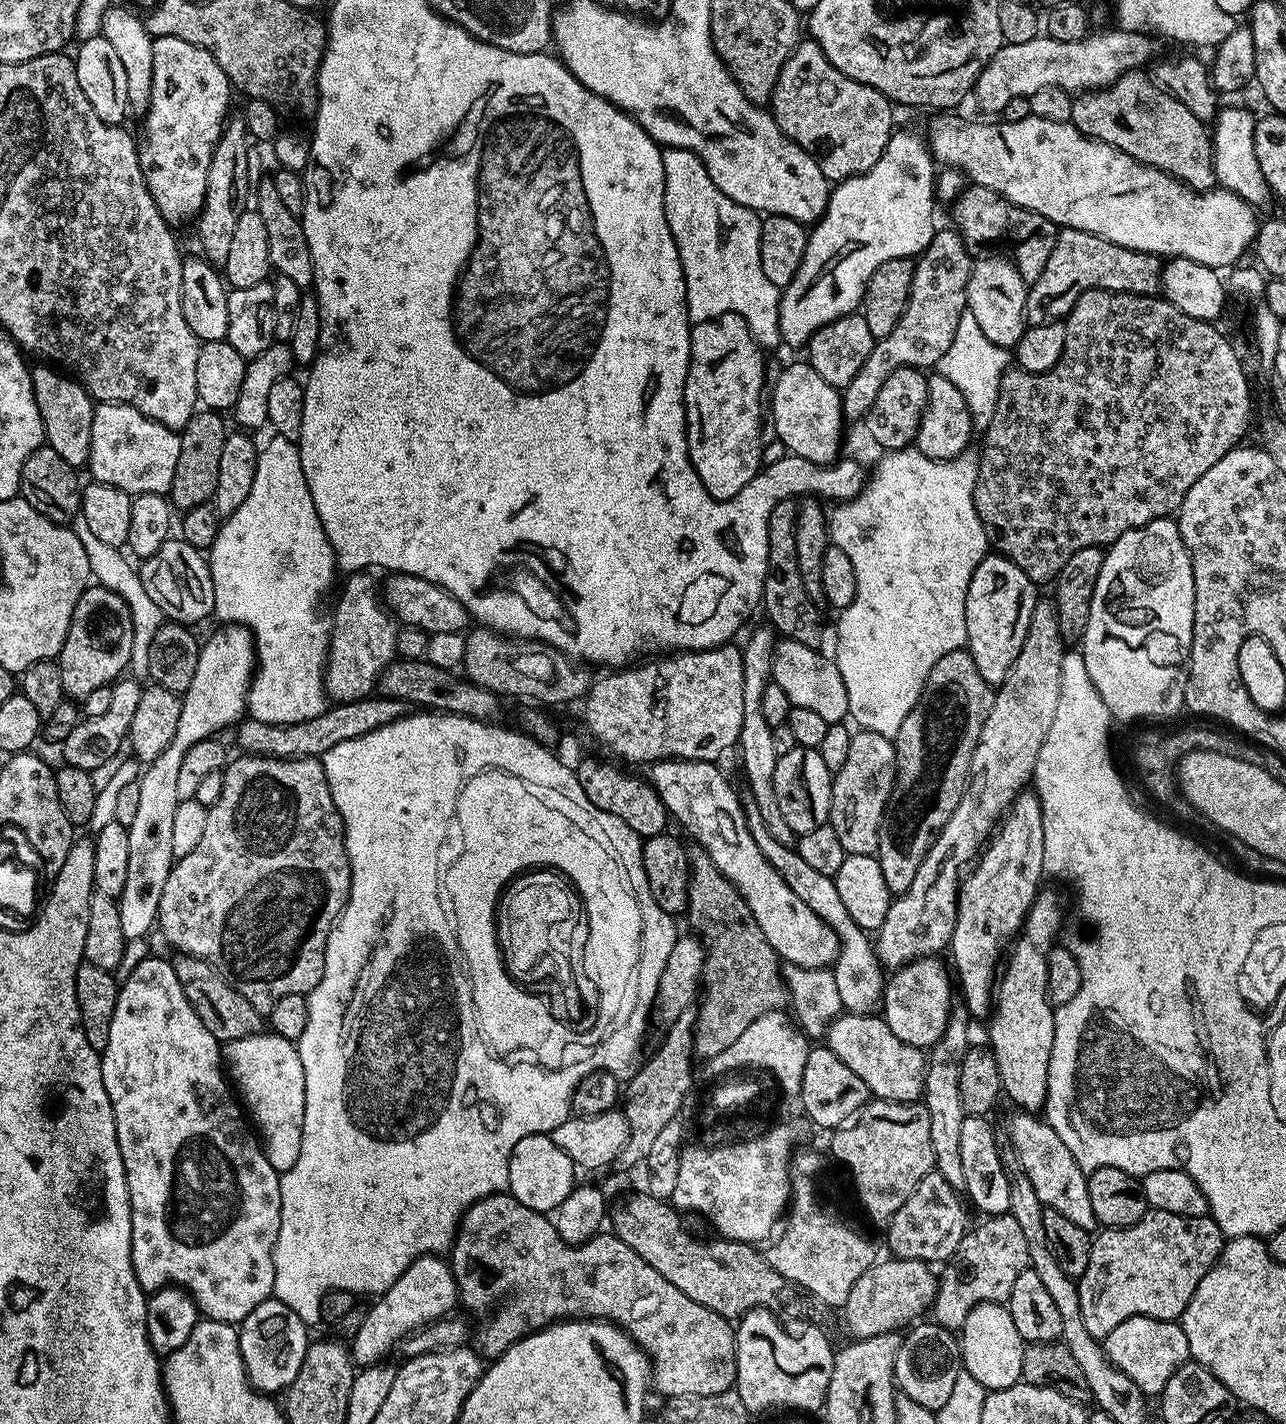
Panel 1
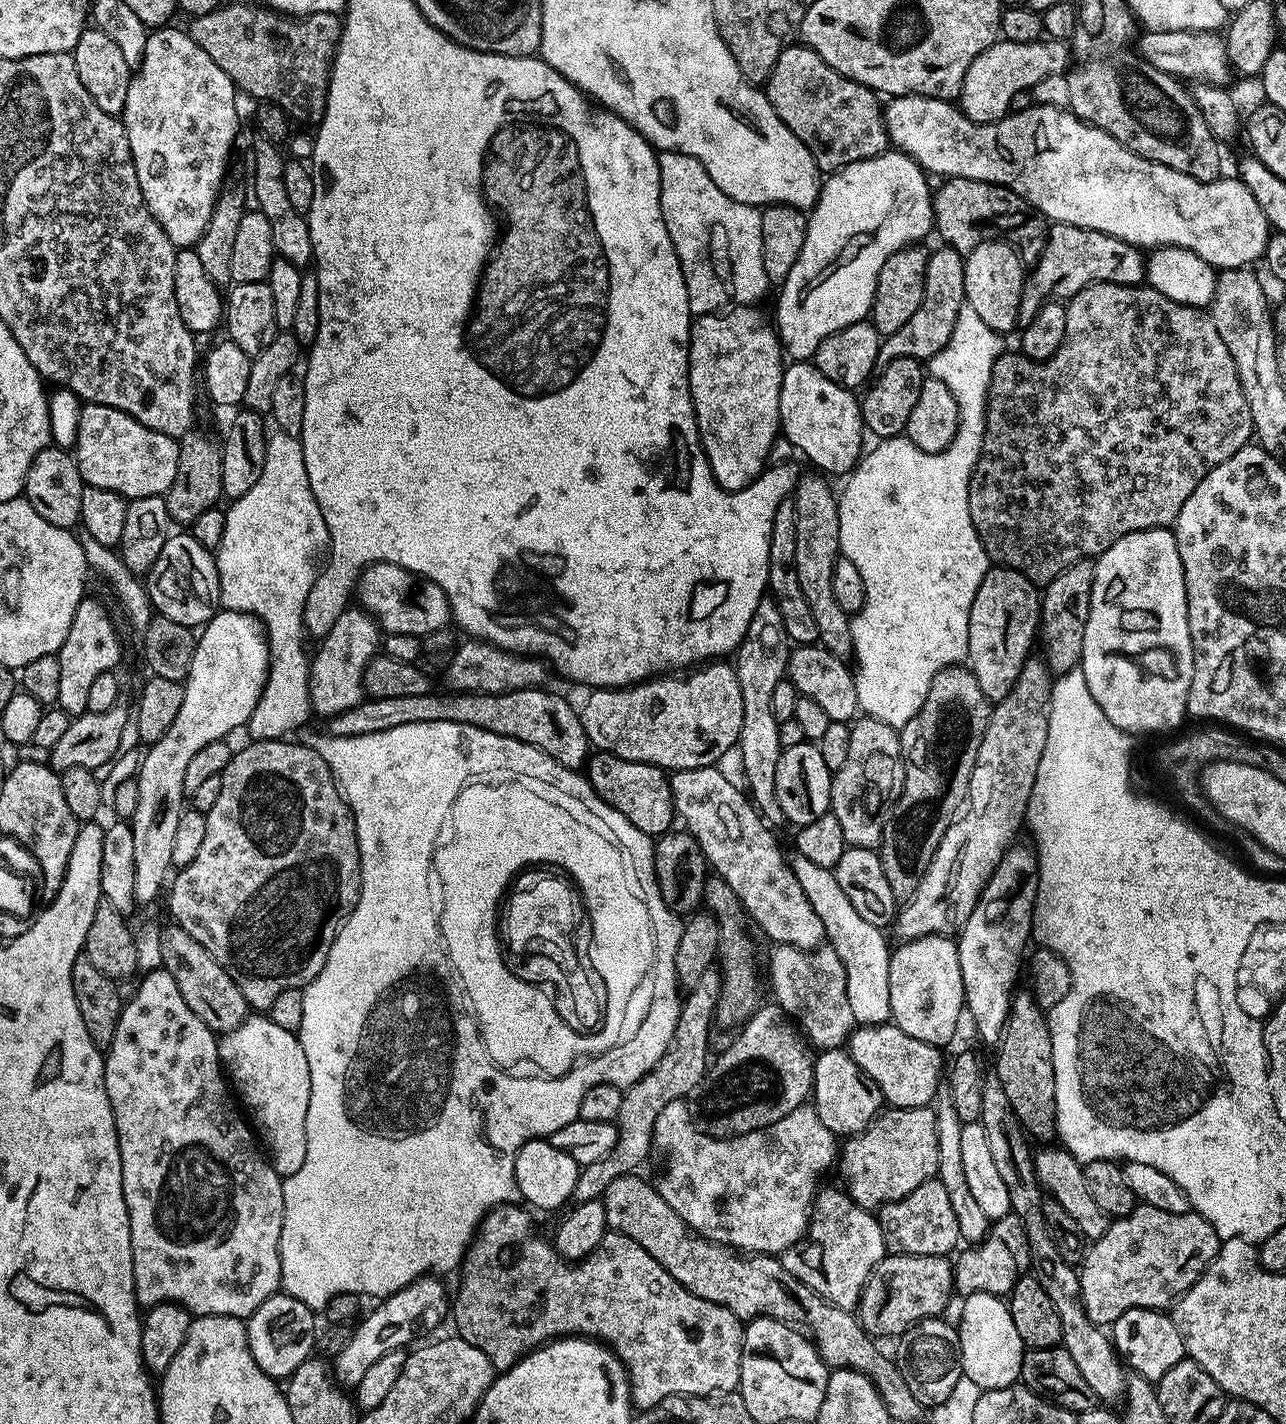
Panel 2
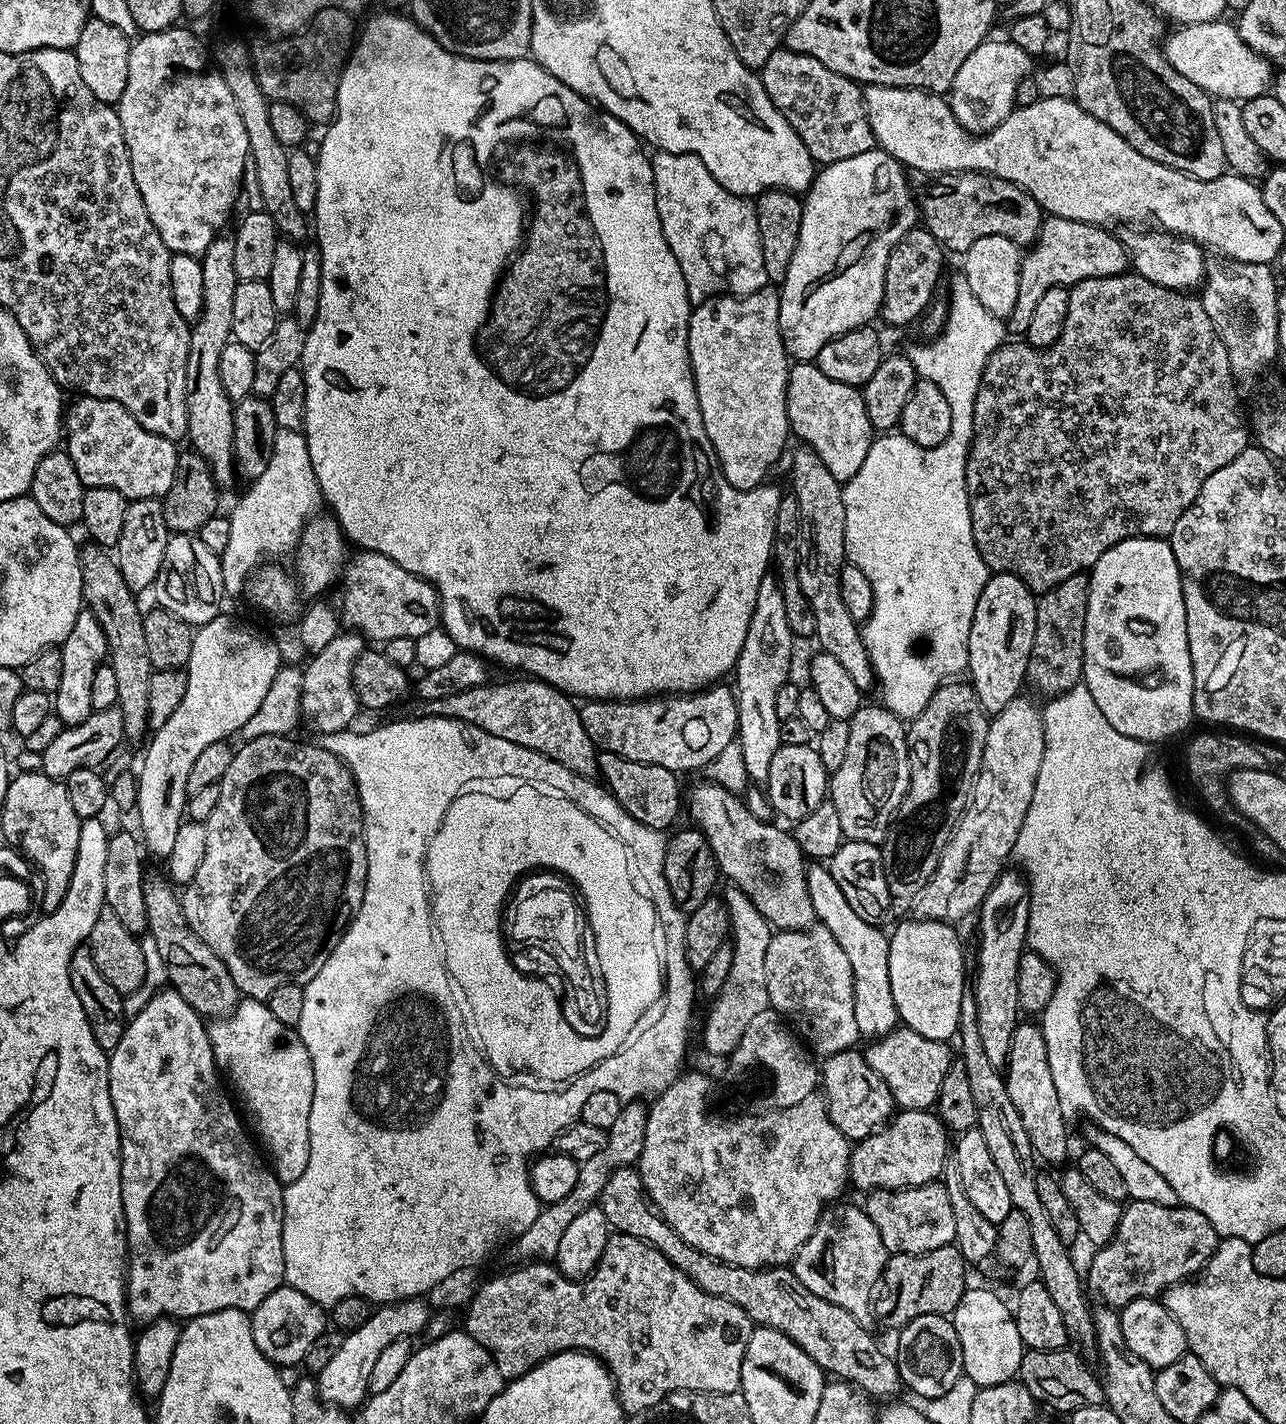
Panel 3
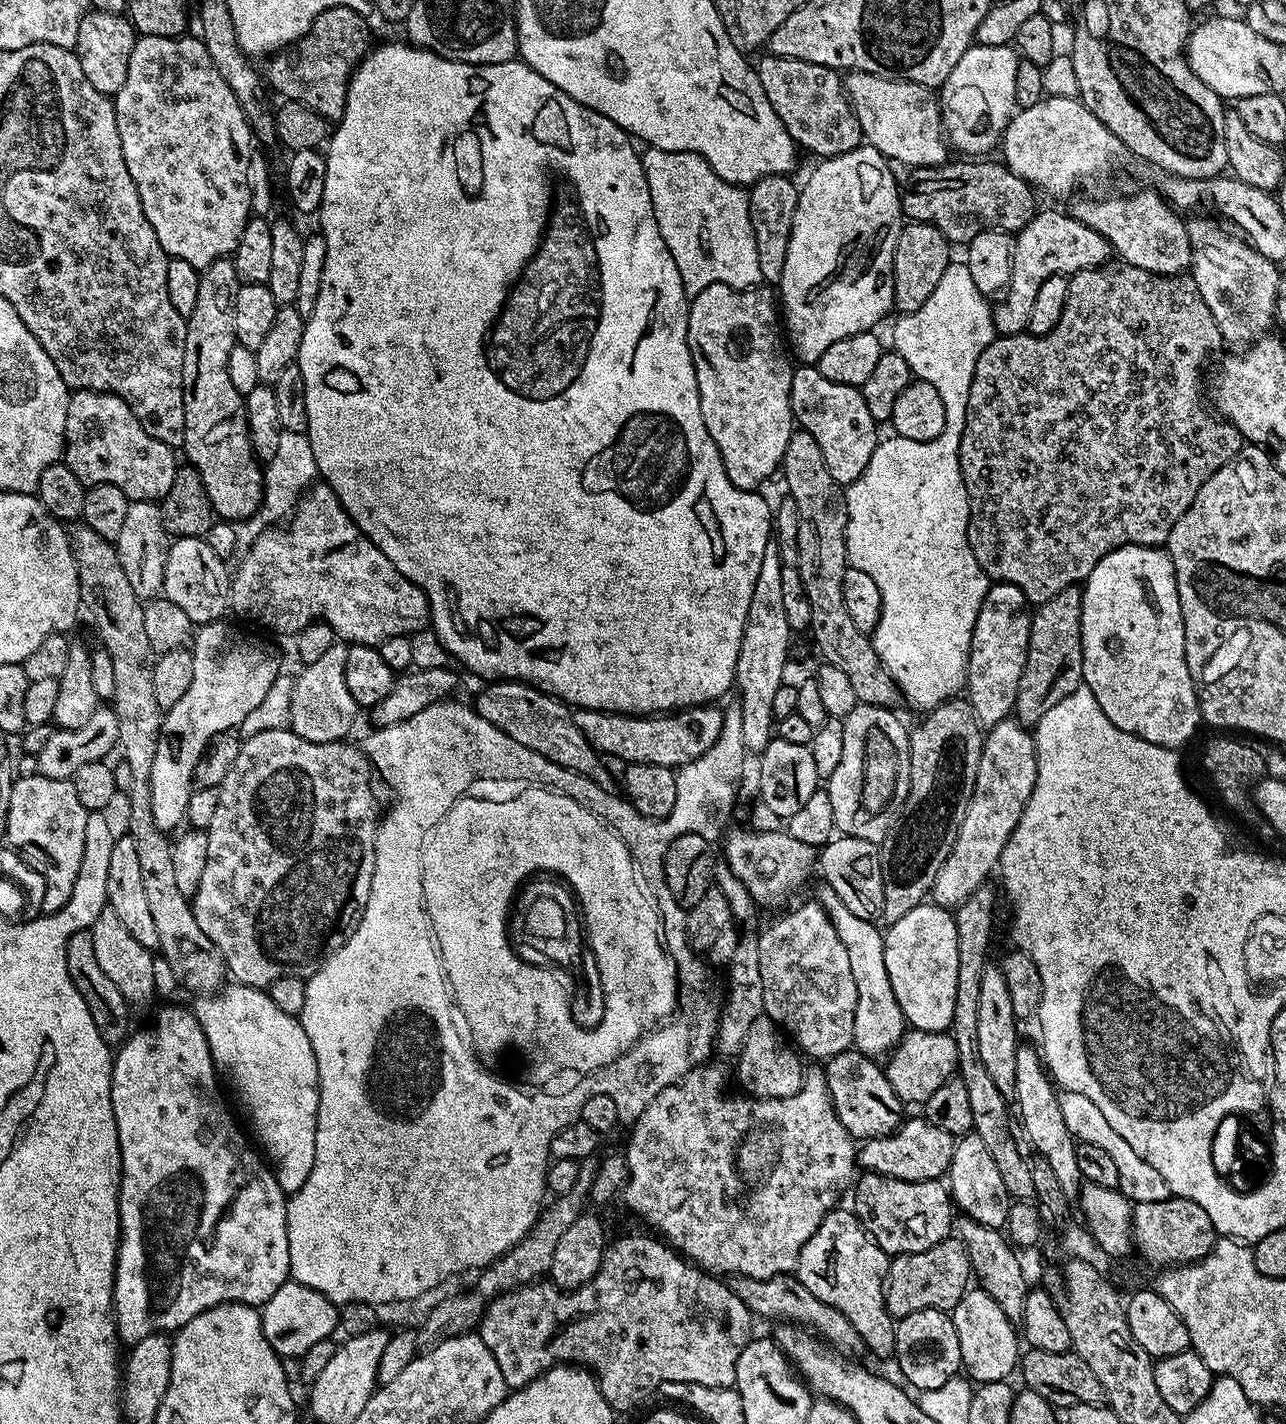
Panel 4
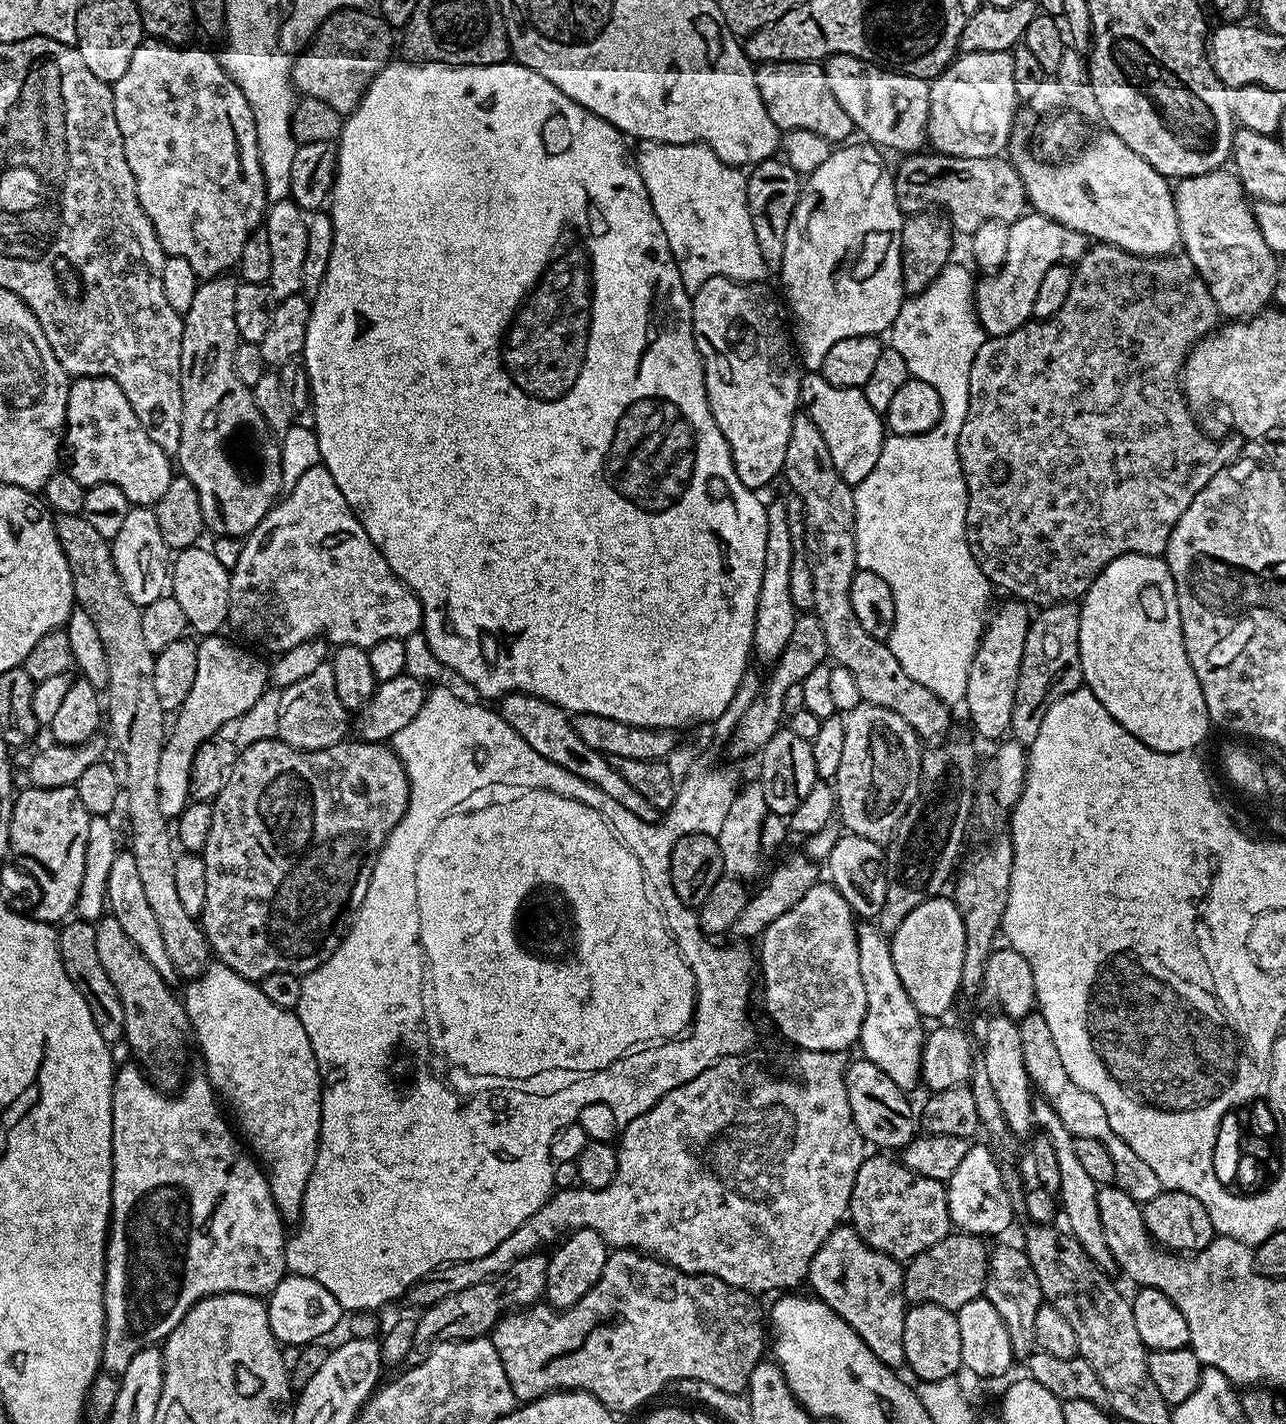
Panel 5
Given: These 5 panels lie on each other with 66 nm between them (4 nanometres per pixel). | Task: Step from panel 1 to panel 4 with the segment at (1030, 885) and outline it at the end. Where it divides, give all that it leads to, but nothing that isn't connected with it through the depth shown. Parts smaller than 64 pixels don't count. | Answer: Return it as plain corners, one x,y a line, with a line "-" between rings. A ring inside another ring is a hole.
990,966
982,974
982,994
978,998
978,1051
982,1063
994,1078
994,1086
1002,1090
1002,1094
1012,1098
1016,1094
1015,1071
1018,1070
1018,1050
1022,1047
1018,1021
1014,1014
1014,1002
1010,1002
1010,986
1006,986
1004,969

